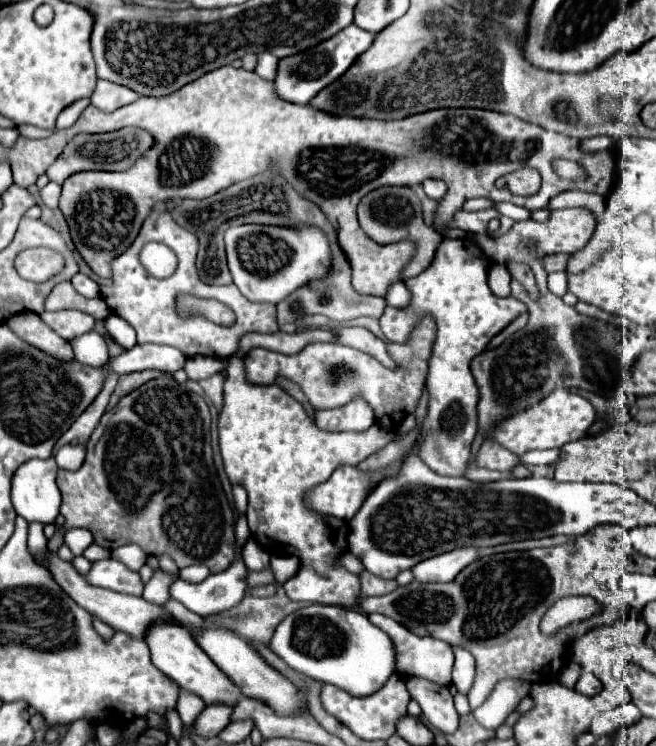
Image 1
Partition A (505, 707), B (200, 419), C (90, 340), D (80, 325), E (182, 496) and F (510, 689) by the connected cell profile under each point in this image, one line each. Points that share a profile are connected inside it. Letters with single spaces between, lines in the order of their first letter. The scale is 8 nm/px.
A F
B E
C
D

